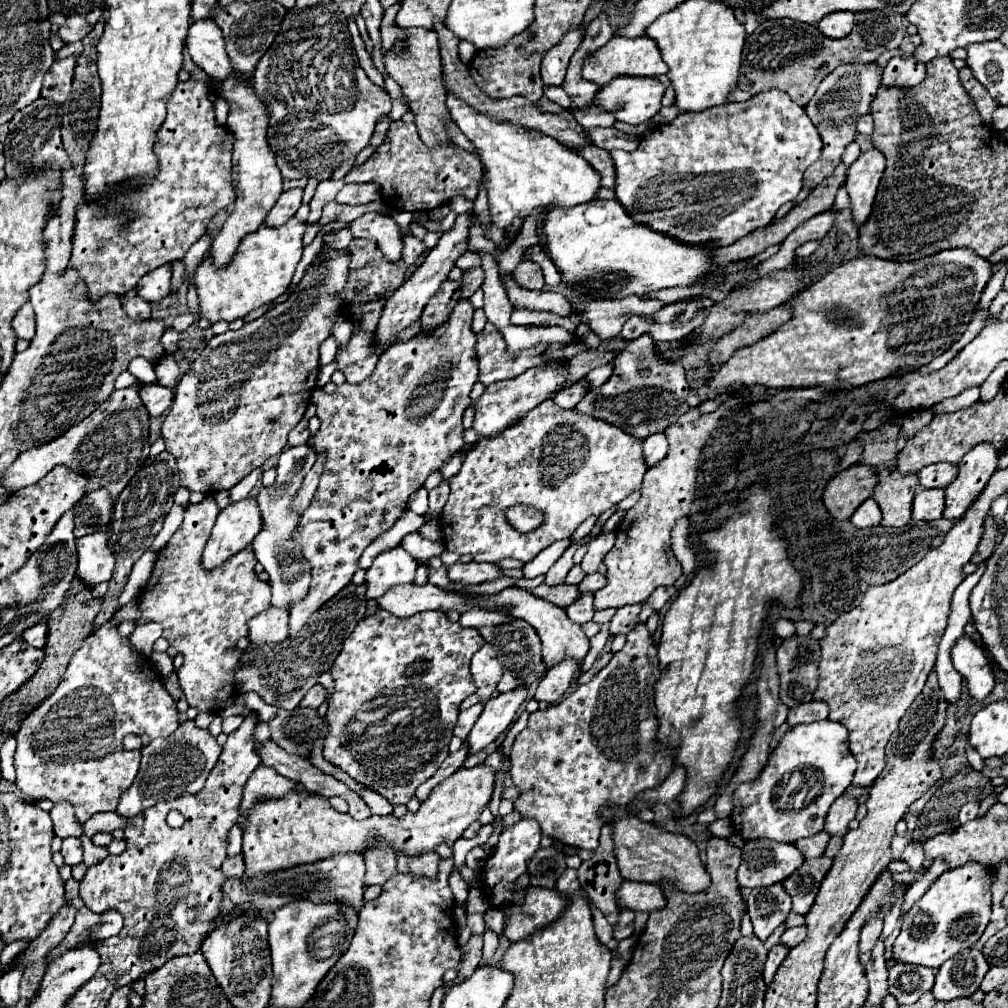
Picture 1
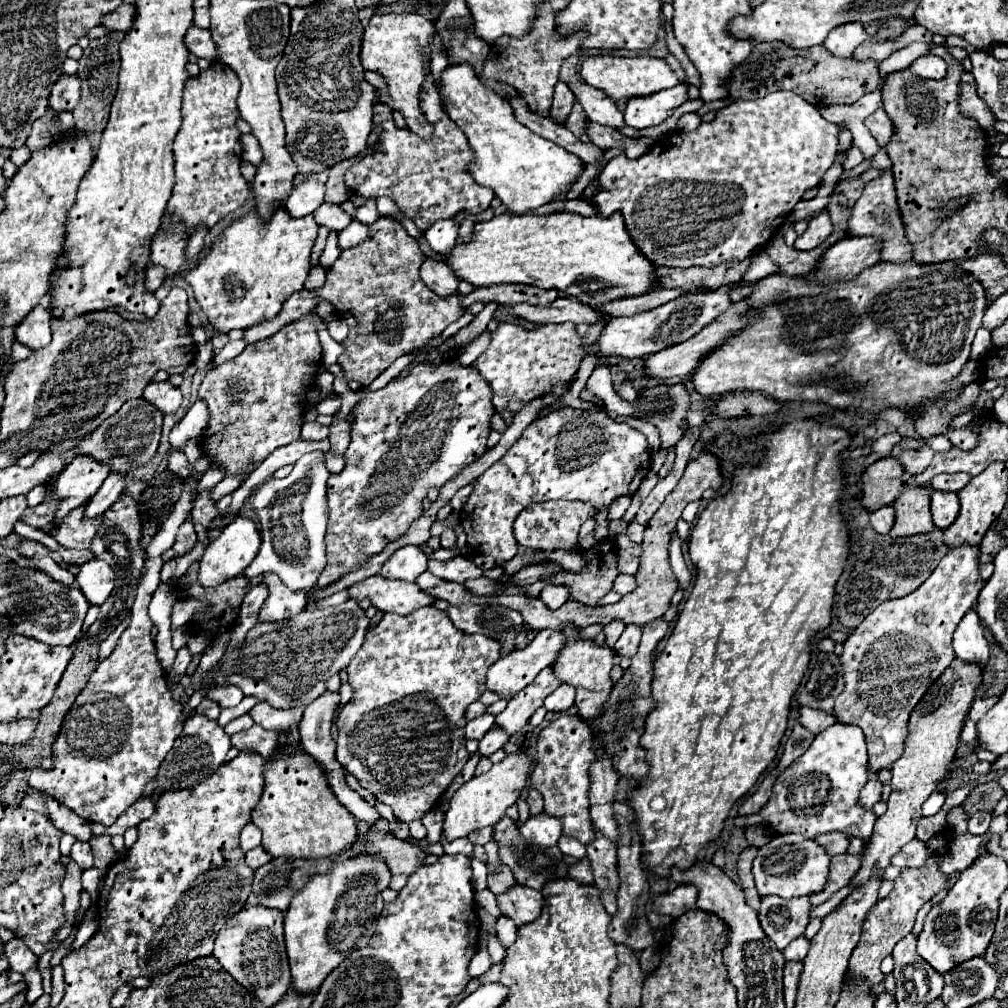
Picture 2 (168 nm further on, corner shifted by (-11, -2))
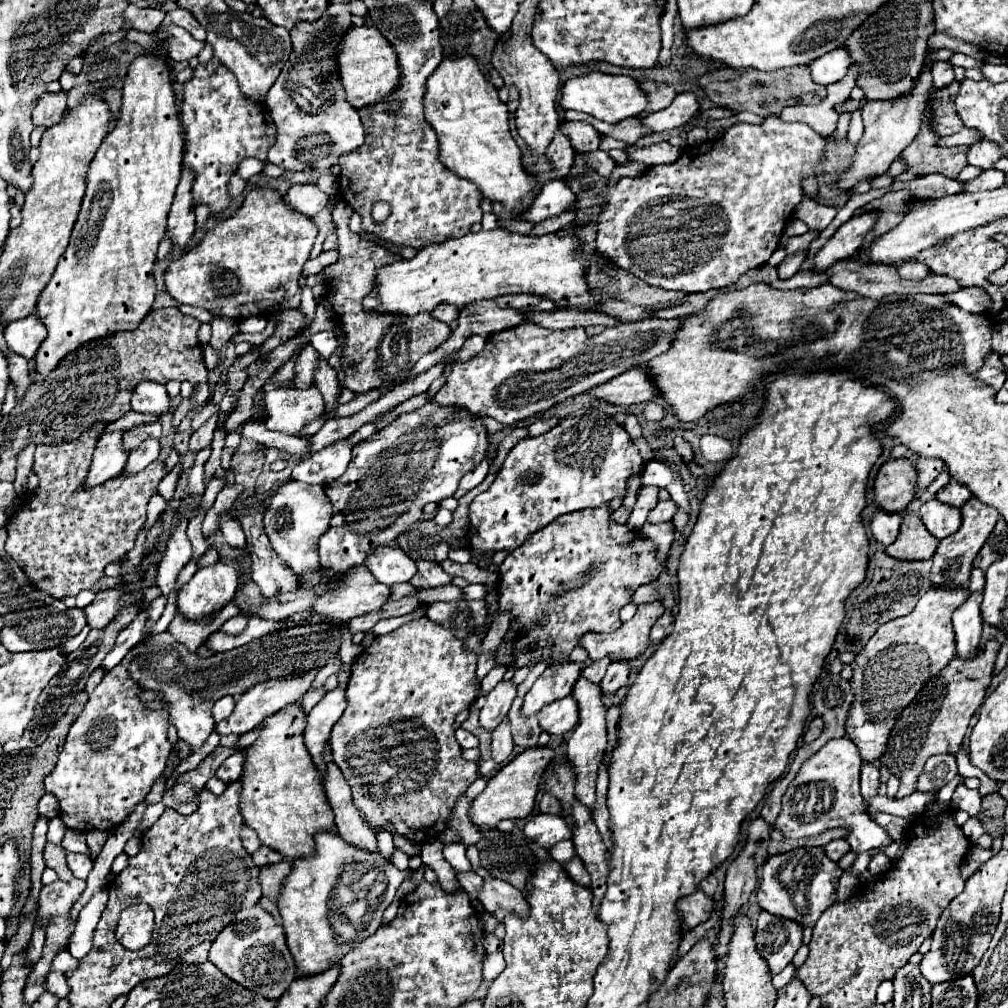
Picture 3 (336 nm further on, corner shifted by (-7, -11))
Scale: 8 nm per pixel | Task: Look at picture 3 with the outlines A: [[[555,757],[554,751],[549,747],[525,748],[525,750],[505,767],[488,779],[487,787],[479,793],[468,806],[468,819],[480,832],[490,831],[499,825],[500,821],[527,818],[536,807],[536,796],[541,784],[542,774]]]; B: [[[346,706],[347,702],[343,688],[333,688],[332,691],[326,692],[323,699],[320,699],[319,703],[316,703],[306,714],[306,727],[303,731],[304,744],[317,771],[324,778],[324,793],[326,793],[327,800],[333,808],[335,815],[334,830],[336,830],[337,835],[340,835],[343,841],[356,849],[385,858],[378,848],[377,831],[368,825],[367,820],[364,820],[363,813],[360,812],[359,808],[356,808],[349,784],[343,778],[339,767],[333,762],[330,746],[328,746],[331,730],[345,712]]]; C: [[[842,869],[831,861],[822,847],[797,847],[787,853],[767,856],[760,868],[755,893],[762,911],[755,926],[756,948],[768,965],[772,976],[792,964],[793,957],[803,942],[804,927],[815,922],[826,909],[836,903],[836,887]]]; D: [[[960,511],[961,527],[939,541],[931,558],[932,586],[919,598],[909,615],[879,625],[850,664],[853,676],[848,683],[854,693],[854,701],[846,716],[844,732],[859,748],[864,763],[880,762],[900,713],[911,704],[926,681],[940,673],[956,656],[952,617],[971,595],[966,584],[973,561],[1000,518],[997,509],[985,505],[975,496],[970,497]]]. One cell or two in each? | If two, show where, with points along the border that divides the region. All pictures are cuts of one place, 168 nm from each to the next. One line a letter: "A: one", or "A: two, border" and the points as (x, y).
A: one
B: two, border (327, 745), (323, 753), (323, 759), (326, 763), (323, 777)
C: two, border (762, 910), (764, 909), (785, 919), (792, 919), (805, 926)
D: two, border (932, 585), (935, 584), (938, 587), (965, 586)

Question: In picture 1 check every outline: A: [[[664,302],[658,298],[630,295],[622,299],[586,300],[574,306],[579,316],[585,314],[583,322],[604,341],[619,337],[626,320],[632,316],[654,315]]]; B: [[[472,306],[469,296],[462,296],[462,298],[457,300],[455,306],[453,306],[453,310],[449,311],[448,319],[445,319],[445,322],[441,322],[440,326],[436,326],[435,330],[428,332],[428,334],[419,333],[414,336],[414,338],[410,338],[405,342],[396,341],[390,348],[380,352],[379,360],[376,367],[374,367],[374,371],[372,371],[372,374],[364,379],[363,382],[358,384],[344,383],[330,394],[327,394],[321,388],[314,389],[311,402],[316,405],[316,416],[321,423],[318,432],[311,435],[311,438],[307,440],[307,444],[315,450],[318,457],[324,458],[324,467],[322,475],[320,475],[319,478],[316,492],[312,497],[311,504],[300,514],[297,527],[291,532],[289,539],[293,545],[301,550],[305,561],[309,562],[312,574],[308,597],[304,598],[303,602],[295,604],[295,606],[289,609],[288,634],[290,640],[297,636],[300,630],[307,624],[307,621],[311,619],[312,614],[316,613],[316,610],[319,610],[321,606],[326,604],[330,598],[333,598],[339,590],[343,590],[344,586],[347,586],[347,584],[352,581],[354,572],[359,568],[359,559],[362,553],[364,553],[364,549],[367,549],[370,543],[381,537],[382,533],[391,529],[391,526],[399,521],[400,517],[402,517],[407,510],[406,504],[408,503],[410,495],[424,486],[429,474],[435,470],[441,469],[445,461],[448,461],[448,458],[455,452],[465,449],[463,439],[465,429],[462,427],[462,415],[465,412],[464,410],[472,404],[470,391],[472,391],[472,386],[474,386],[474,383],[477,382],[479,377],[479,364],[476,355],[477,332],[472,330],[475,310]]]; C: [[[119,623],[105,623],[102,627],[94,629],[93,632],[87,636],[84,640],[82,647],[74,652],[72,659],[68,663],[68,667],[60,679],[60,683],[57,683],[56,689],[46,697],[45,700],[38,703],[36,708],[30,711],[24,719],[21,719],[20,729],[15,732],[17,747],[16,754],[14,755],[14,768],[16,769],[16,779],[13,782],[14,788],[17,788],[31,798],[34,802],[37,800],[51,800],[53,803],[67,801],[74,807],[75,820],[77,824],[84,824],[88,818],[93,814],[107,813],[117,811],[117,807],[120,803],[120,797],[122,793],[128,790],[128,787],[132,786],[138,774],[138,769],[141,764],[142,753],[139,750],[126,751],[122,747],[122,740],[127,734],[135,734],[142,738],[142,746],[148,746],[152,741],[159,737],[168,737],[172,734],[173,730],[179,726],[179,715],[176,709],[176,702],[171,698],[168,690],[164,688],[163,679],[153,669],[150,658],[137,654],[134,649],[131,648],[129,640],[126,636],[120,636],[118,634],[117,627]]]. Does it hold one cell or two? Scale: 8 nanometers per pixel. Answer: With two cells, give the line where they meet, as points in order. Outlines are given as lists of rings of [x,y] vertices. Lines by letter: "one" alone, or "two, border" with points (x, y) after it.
A: one
B: one
C: one

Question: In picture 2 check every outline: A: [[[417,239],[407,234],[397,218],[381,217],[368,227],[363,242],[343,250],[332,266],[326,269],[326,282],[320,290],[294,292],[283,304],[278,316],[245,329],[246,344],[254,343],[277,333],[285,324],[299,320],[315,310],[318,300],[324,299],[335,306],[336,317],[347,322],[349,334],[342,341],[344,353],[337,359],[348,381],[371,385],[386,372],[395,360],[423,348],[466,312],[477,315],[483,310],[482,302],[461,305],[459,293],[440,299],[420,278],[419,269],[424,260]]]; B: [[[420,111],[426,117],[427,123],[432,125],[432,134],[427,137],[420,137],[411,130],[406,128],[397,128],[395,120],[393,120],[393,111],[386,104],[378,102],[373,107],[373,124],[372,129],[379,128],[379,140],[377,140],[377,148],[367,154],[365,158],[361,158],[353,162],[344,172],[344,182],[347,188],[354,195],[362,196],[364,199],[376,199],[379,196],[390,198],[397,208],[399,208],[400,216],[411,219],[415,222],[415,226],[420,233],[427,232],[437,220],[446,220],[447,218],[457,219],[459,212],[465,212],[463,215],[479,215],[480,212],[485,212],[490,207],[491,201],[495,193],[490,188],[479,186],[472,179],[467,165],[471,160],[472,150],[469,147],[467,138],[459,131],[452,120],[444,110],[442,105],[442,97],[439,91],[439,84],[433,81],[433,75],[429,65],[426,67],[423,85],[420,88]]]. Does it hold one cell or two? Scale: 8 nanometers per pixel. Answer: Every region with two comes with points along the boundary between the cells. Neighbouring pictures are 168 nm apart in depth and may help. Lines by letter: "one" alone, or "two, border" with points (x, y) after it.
A: one
B: one

